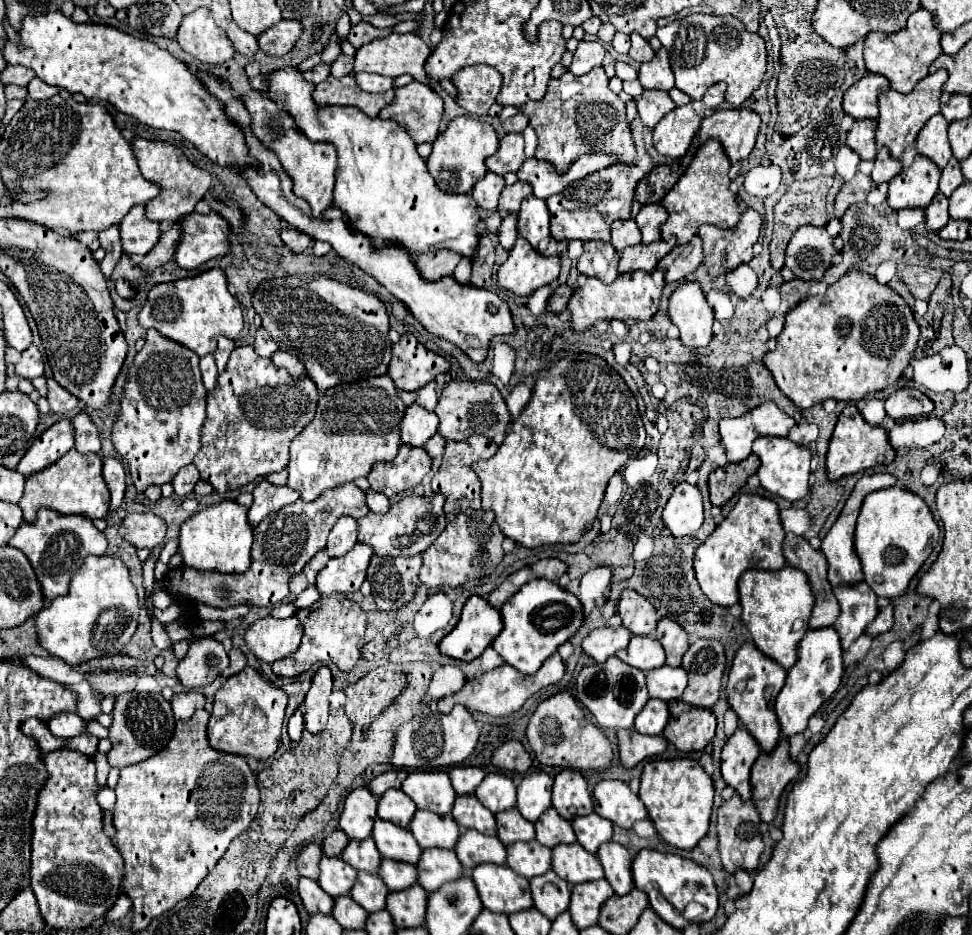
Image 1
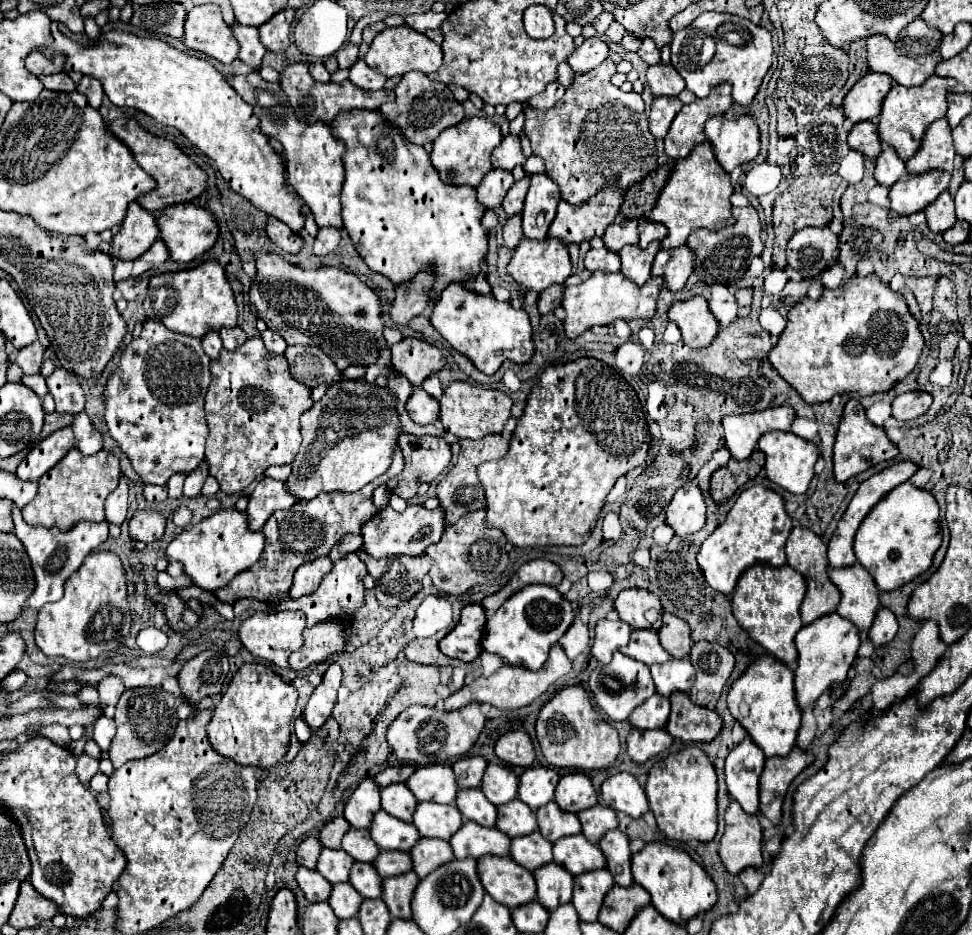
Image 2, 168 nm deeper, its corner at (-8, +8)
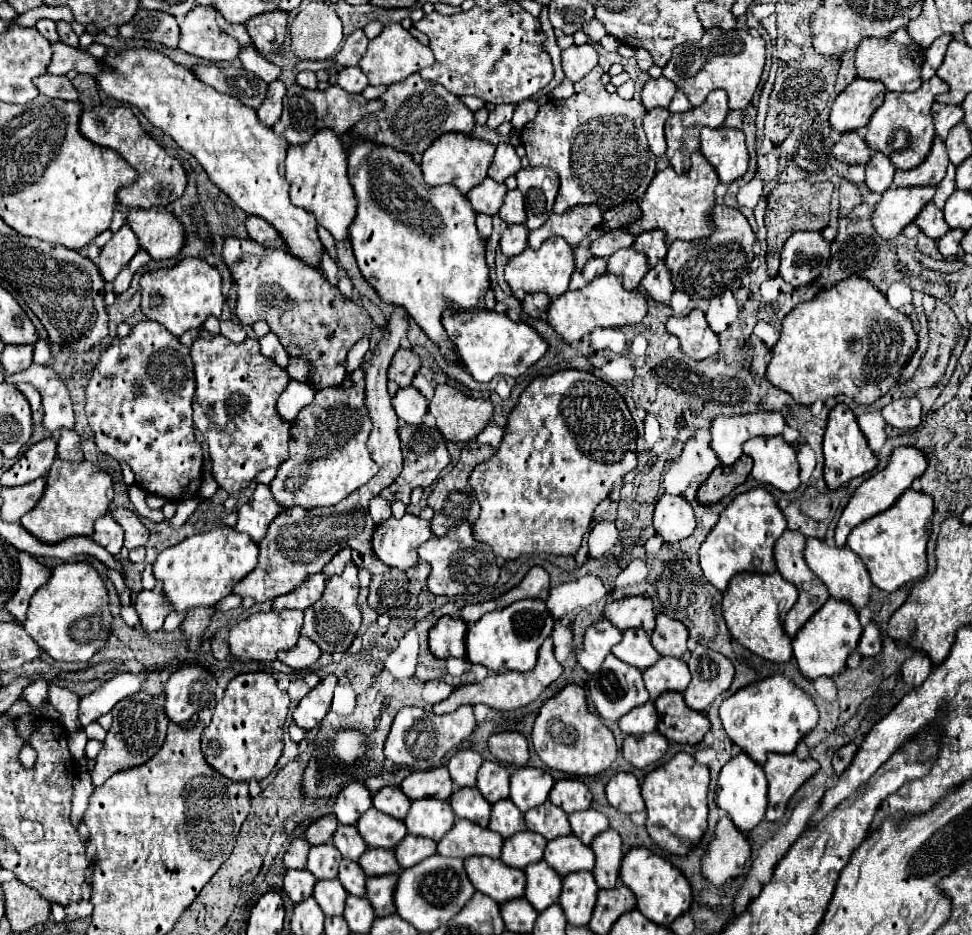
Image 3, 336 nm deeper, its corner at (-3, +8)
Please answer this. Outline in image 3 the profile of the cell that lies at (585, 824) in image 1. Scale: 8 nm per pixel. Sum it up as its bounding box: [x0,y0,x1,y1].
[569,809,609,845]

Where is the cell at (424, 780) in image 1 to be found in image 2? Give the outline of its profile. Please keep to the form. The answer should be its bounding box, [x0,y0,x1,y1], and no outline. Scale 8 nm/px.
[406,765,458,803]

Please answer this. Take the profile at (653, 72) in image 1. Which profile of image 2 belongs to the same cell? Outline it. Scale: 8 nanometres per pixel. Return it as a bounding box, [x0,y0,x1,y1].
[648,63,684,97]

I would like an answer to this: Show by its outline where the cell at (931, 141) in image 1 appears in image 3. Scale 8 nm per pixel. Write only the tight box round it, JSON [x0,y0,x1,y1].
[893,135,949,187]

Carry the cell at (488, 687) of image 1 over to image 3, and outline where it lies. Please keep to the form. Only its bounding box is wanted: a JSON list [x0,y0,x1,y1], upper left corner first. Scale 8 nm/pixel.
[433,639,563,715]

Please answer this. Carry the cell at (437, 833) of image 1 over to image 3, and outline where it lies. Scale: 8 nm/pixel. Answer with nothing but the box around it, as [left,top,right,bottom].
[405,799,455,841]

